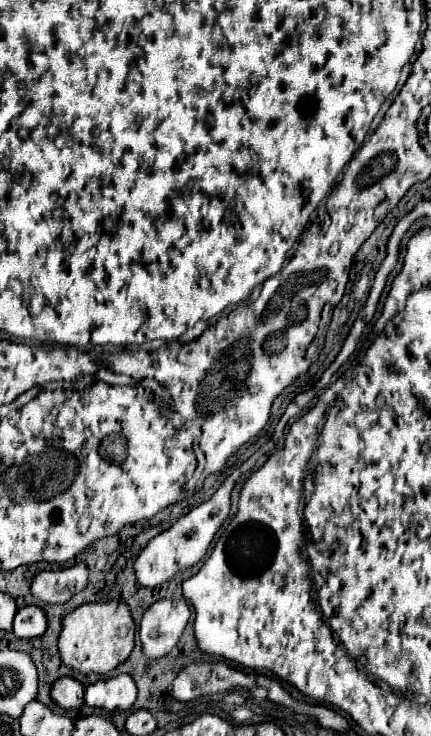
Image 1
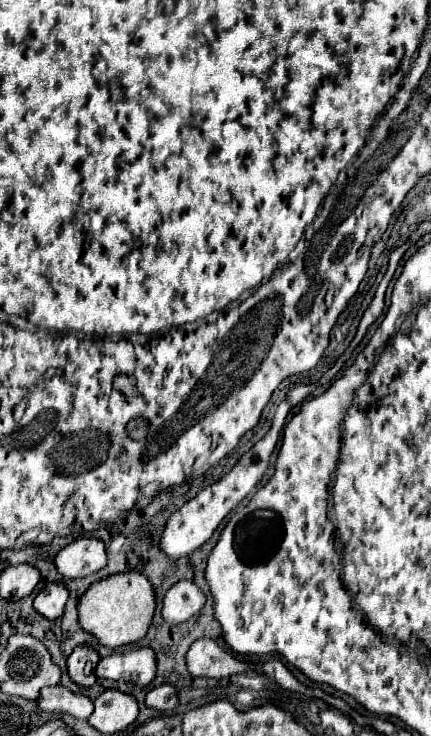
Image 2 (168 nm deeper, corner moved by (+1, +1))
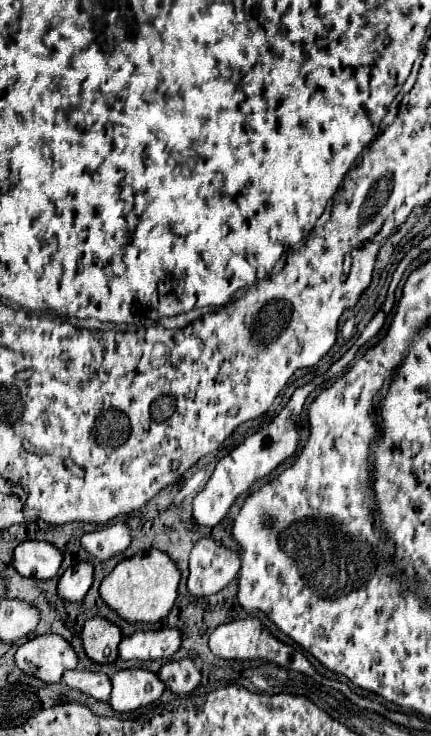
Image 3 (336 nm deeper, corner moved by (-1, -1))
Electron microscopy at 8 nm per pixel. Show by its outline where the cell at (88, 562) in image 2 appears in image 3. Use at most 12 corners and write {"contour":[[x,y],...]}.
{"contour":[[116,522],[84,534],[80,546],[108,560],[130,544],[130,528]]}

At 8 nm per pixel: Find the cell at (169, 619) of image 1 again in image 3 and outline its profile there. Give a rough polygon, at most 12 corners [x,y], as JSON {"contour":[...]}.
{"contour":[[202,538],[190,554],[188,592],[226,588],[240,562],[232,548]]}

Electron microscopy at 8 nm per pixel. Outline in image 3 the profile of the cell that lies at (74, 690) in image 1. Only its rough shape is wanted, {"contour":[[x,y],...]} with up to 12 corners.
{"contour":[[92,618],[82,646],[96,664],[112,664],[122,640],[118,626]]}

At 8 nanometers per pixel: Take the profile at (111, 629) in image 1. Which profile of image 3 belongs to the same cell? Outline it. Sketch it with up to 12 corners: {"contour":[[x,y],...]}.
{"contour":[[160,550],[116,564],[100,600],[130,624],[156,624],[180,570]]}

